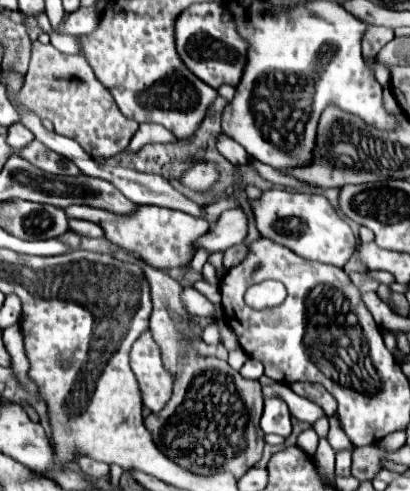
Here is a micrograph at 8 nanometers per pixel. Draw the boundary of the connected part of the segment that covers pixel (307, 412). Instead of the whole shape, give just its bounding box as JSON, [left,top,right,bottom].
[262,382,325,424]

